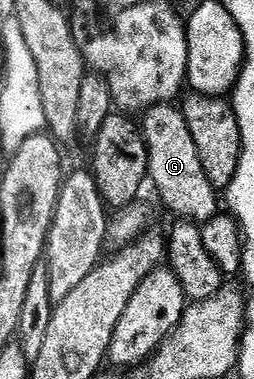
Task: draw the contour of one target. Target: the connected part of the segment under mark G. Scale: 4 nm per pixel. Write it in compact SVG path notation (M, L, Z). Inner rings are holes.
M158 104L143 113L140 128L147 148L147 173L149 181L155 184L158 194L165 206L174 212L173 215L183 219L193 220L195 223L203 224L216 216L220 210L220 200L217 191L206 179L203 167L200 166L199 155L196 154L195 143L192 142L191 131L179 107L169 104Z

